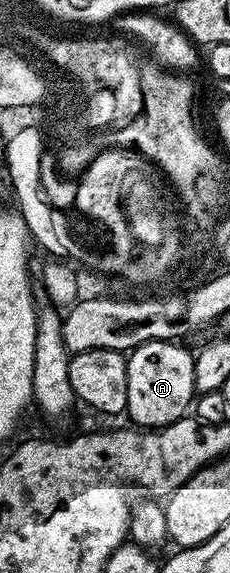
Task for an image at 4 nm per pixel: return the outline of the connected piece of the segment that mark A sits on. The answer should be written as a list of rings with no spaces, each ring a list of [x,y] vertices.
[[[151,339],[149,343],[136,347],[127,356],[128,366],[128,405],[127,417],[133,419],[135,426],[140,429],[159,429],[168,426],[169,423],[185,418],[184,411],[193,406],[194,396],[197,394],[194,385],[194,361],[195,354],[184,348],[185,344],[171,339]]]

